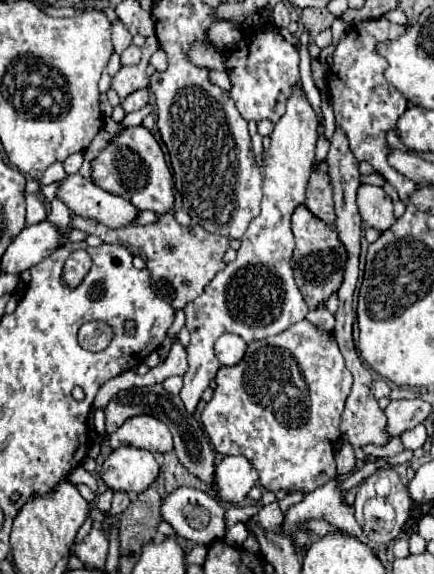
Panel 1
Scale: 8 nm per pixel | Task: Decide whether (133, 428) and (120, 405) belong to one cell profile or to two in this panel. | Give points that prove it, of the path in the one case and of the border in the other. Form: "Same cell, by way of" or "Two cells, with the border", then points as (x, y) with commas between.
Two cells, with the border (110, 435), (116, 429), (119, 429), (129, 418), (151, 415), (165, 423), (166, 427), (169, 427), (173, 437), (174, 450)

